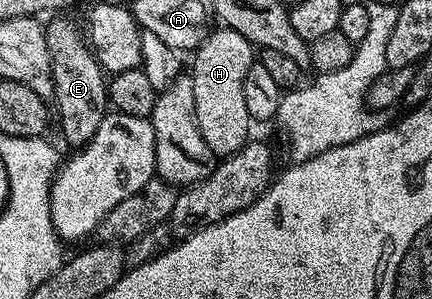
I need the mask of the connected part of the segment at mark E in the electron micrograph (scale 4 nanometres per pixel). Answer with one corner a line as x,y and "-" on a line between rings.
54,19
45,24
44,41
52,61
52,107
56,112
56,127
71,143
71,148
81,149
92,141
100,121
108,113
108,79
96,61
83,30
70,19

